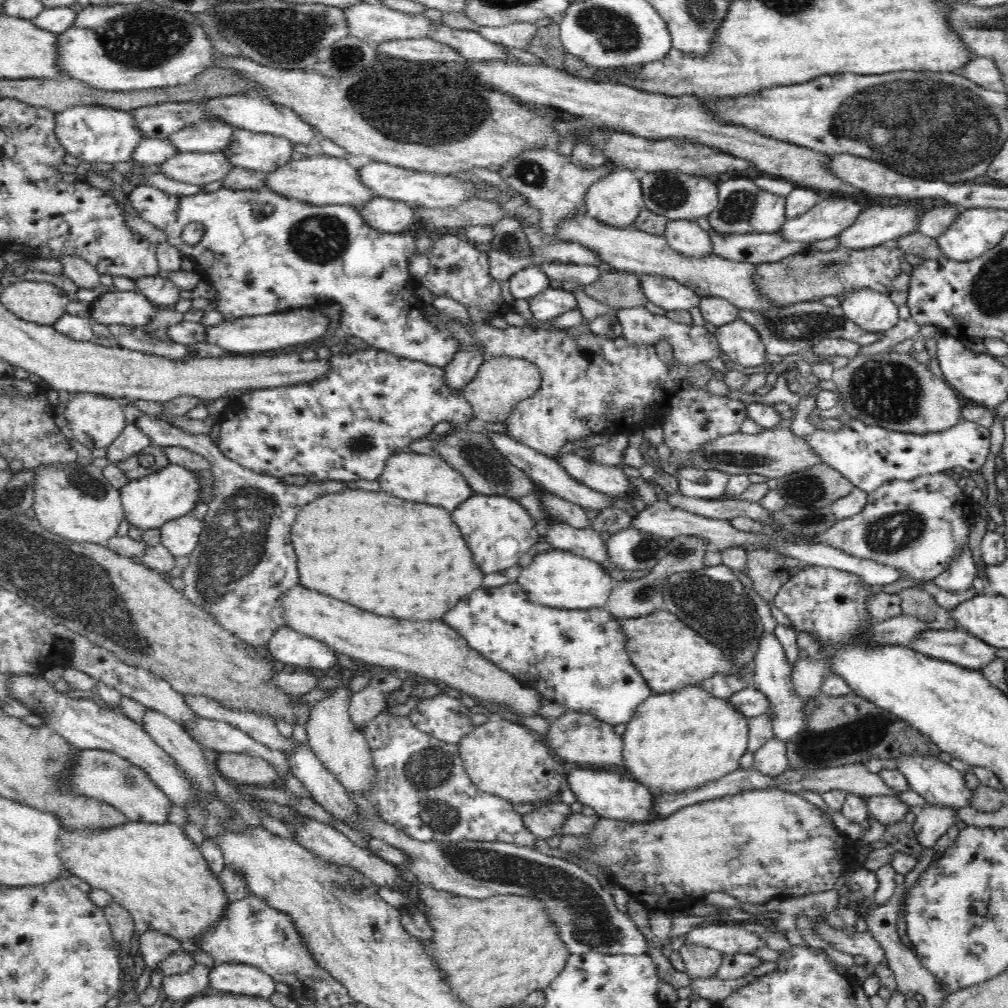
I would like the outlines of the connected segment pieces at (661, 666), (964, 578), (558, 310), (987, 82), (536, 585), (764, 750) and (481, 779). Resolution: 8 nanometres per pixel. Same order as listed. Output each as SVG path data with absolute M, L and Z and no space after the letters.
M653 612L640 618L618 618L618 623L626 635L626 651L638 673L646 680L653 695L674 693L688 686L701 685L706 679L717 675L736 675L736 663L704 638L698 631L688 626L672 612Z
M968 541L958 552L958 558L954 558L942 574L933 578L932 581L938 588L948 590L948 592L962 592L962 590L972 588L972 580L976 576L977 569L972 559L972 551L967 544Z
M552 287L529 298L528 304L533 317L542 322L558 318L568 310L577 310L578 306L574 292Z
M974 57L968 64L962 66L956 73L960 73L962 77L976 83L986 90L1005 92L1006 85L1002 81L1002 73L996 65L994 59L988 57Z
M545 547L528 566L522 568L516 582L525 590L530 602L568 610L604 607L614 585L614 580L600 564L570 551Z
M778 738L768 740L757 752L754 752L753 767L773 777L779 776L788 770L786 744Z
M504 717L499 722L486 722L482 726L474 727L465 738L459 743L459 756L462 759L464 768L472 779L472 782L484 792L493 794L500 798L509 800L514 805L522 803L533 803L534 800L550 799L552 794L560 790L560 780L562 776L554 772L554 760L550 756L548 748L542 744L542 738L532 736L526 727L515 723L508 717Z

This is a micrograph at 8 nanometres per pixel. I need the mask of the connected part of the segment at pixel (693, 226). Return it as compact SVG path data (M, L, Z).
M669 221L663 235L674 250L691 258L714 256L710 234L702 230L696 221Z

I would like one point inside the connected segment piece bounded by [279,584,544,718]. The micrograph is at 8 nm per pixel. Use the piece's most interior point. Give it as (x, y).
(431, 650)

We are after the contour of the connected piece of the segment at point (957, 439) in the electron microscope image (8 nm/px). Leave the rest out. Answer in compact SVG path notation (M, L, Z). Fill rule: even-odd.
M852 419L838 432L816 429L813 435L805 439L823 462L837 470L856 488L868 493L889 481L913 480L927 474L943 473L955 466L962 466L969 473L981 472L990 448L990 430L977 422L964 420L948 430L912 434L870 426Z

